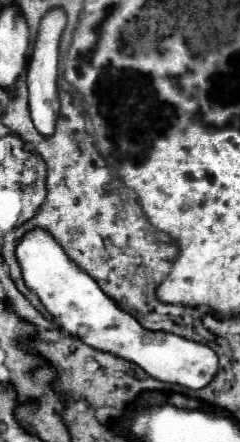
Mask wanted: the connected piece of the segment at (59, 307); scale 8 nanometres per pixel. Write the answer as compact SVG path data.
M34 230L26 234L16 248L16 256L26 286L38 294L56 324L84 344L134 362L156 380L192 390L204 388L218 372L218 356L214 350L176 334L146 330L130 312L122 310L86 272L80 270L48 232Z

